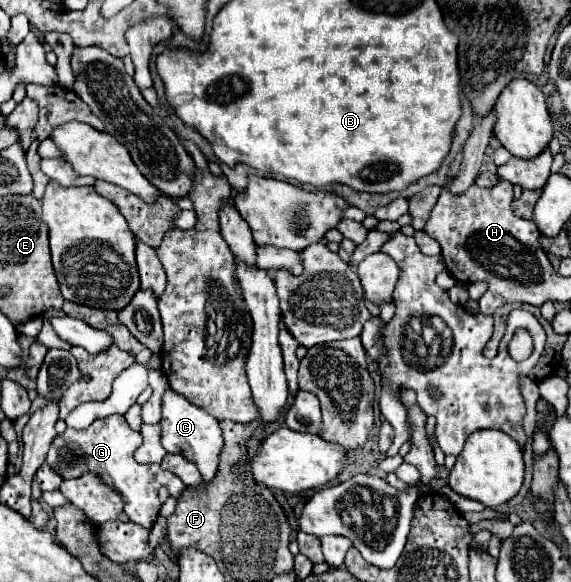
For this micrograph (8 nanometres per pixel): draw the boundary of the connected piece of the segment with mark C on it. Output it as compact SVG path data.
M167 385L165 395L163 395L163 403L161 403L159 427L161 427L161 443L163 443L165 451L185 455L189 461L199 465L199 471L205 481L213 479L213 473L217 471L217 457L223 449L223 437L221 437L221 429L219 429L217 419L213 419L205 411L197 409L193 403L189 403L183 395L179 395L177 391L173 391Z

